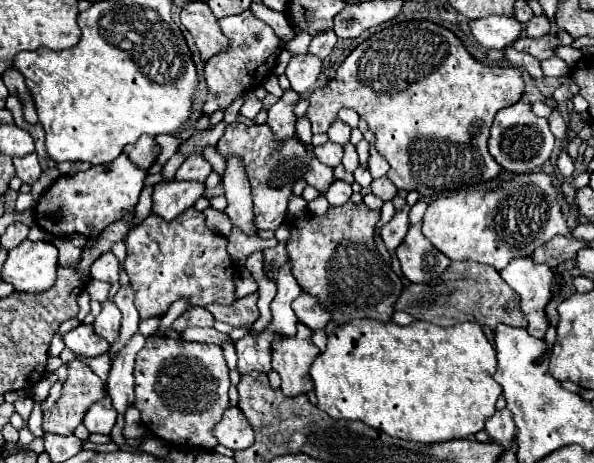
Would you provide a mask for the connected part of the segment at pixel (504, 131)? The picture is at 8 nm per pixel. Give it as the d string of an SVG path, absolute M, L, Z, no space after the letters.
M518 102L496 114L488 138L488 150L504 170L510 170L512 174L526 174L540 168L552 156L554 140L556 138L548 128L548 120L538 118L536 114L532 114L528 104Z

